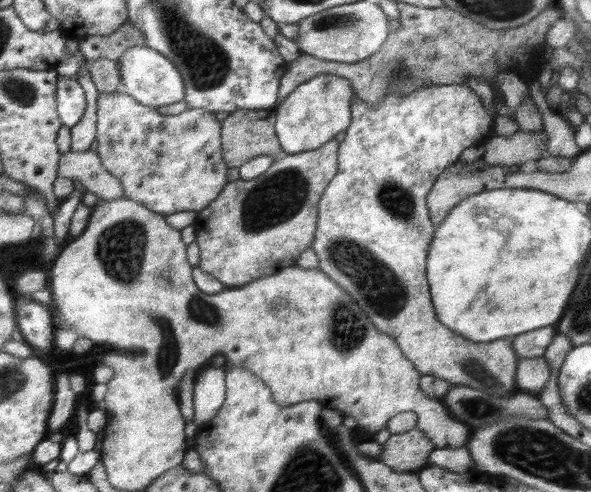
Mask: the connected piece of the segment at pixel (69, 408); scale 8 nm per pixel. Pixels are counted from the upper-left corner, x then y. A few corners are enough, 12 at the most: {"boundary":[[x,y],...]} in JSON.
{"boundary":[[69,375],[56,377],[51,432],[60,430],[76,412],[78,398]]}

